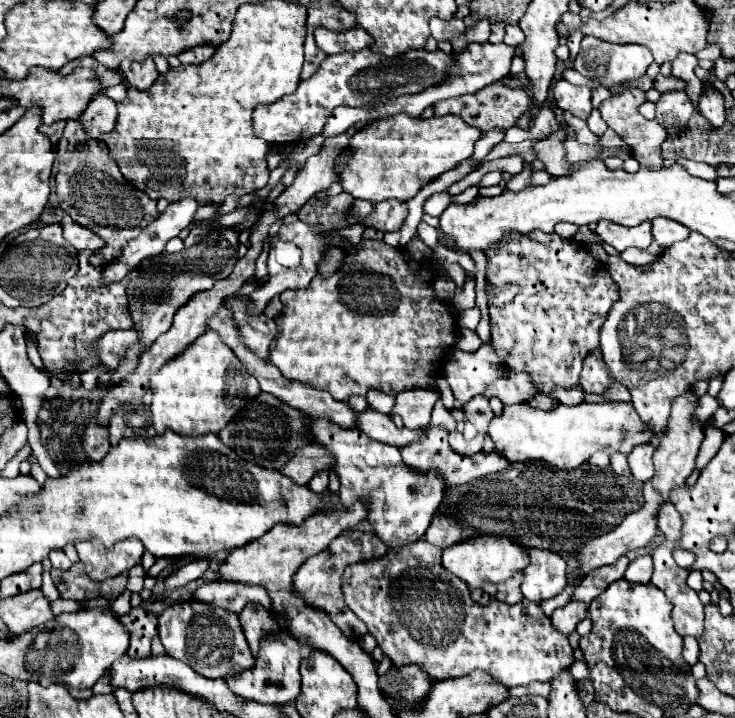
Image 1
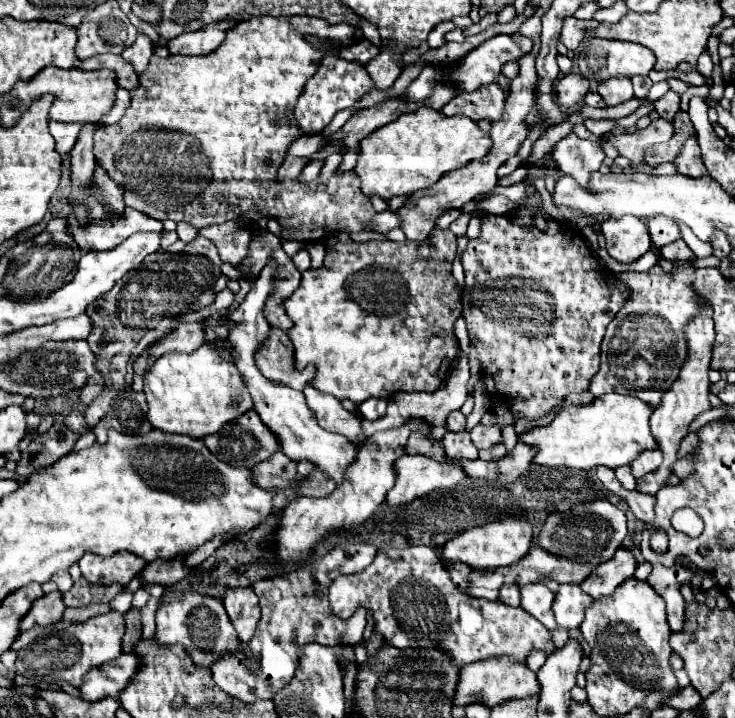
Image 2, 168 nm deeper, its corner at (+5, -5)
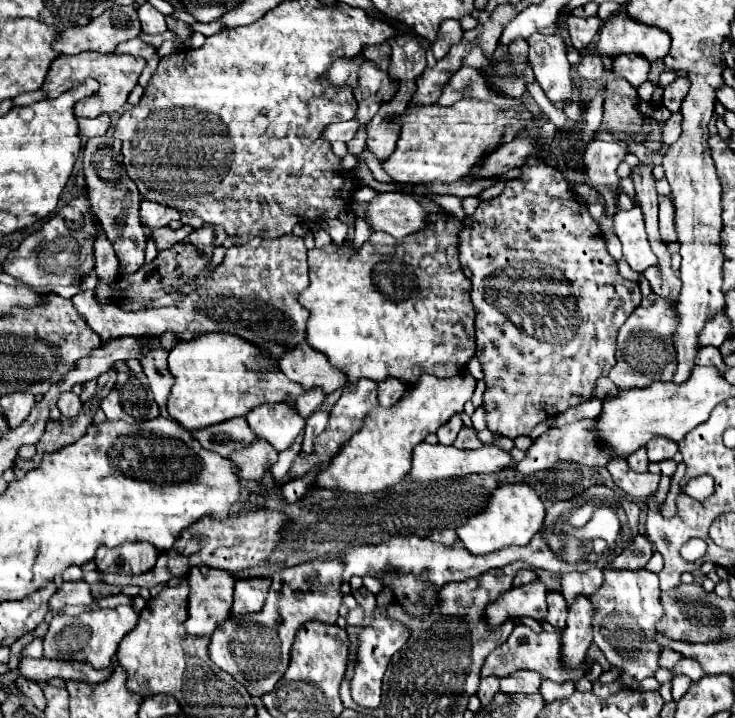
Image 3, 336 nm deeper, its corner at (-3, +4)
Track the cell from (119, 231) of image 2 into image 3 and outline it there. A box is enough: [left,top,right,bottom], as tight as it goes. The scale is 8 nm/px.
[140,202,180,230]

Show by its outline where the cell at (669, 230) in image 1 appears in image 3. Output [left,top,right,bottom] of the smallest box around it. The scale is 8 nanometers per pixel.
[660,198,676,240]

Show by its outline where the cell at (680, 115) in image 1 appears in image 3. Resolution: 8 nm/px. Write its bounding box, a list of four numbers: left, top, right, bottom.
[662,78,690,112]

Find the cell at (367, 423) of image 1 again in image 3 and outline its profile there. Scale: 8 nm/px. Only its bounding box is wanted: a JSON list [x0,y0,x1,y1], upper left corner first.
[168,332,326,430]

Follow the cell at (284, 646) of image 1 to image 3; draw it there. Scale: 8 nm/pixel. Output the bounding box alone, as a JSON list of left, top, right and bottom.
[210,556,344,698]

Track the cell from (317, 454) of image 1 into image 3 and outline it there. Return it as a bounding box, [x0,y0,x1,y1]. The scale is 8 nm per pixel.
[230,440,278,482]

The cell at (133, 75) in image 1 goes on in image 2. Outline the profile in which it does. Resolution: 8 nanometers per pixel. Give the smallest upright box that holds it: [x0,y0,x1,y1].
[122,35,152,73]

